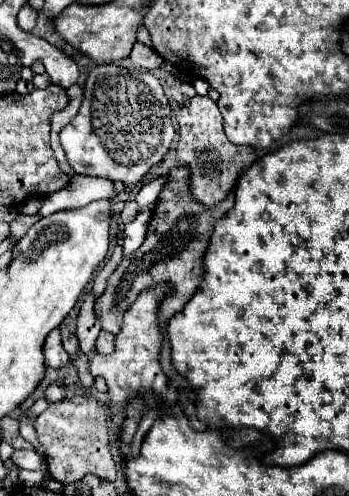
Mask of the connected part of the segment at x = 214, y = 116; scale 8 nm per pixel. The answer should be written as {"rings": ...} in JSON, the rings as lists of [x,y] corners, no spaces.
{"rings":[[[194,96],[188,106],[176,110],[176,120],[180,124],[180,140],[176,146],[176,156],[190,170],[190,194],[196,202],[212,208],[226,200],[230,190],[236,186],[240,172],[252,166],[258,158],[254,148],[234,146],[226,140],[223,118],[218,104],[210,96]]]}

